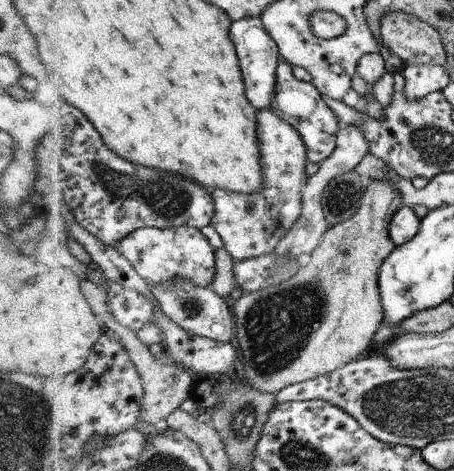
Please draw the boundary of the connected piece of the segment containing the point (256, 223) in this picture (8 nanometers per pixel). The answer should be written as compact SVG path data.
M274 108L259 111L260 149L266 187L258 193L238 193L230 189L212 191L216 215L213 223L224 238L224 247L238 262L264 257L276 251L280 242L292 233L303 213L303 189L308 185L307 146L300 130L284 121Z

